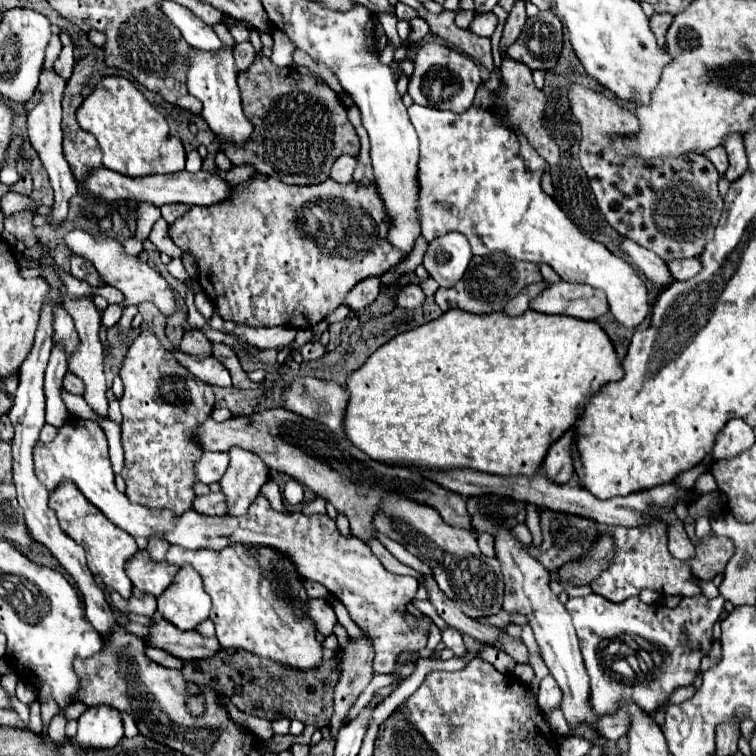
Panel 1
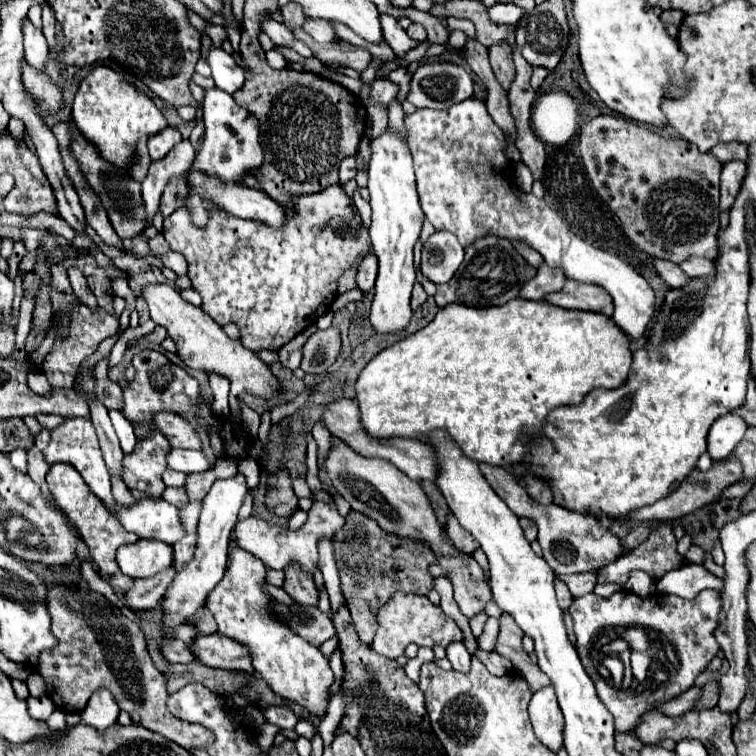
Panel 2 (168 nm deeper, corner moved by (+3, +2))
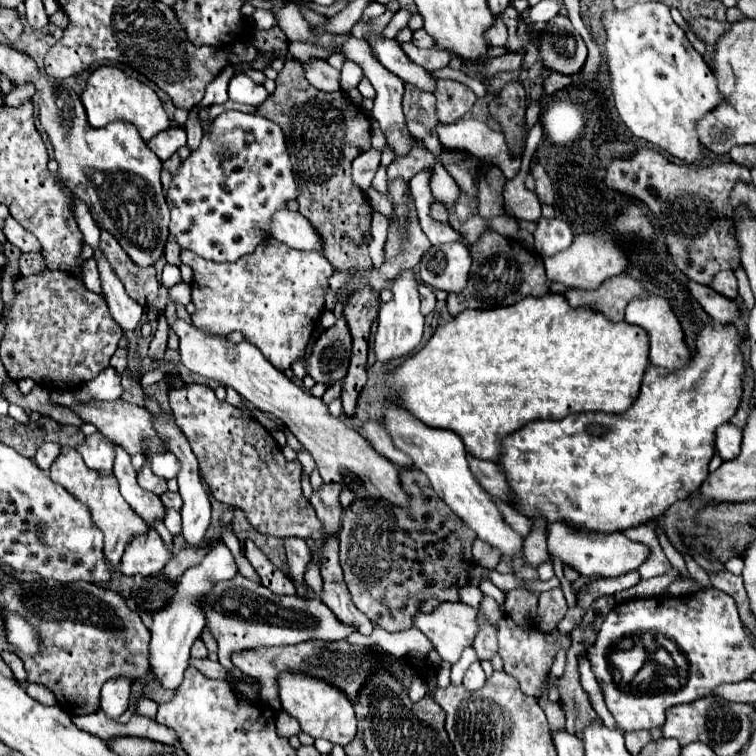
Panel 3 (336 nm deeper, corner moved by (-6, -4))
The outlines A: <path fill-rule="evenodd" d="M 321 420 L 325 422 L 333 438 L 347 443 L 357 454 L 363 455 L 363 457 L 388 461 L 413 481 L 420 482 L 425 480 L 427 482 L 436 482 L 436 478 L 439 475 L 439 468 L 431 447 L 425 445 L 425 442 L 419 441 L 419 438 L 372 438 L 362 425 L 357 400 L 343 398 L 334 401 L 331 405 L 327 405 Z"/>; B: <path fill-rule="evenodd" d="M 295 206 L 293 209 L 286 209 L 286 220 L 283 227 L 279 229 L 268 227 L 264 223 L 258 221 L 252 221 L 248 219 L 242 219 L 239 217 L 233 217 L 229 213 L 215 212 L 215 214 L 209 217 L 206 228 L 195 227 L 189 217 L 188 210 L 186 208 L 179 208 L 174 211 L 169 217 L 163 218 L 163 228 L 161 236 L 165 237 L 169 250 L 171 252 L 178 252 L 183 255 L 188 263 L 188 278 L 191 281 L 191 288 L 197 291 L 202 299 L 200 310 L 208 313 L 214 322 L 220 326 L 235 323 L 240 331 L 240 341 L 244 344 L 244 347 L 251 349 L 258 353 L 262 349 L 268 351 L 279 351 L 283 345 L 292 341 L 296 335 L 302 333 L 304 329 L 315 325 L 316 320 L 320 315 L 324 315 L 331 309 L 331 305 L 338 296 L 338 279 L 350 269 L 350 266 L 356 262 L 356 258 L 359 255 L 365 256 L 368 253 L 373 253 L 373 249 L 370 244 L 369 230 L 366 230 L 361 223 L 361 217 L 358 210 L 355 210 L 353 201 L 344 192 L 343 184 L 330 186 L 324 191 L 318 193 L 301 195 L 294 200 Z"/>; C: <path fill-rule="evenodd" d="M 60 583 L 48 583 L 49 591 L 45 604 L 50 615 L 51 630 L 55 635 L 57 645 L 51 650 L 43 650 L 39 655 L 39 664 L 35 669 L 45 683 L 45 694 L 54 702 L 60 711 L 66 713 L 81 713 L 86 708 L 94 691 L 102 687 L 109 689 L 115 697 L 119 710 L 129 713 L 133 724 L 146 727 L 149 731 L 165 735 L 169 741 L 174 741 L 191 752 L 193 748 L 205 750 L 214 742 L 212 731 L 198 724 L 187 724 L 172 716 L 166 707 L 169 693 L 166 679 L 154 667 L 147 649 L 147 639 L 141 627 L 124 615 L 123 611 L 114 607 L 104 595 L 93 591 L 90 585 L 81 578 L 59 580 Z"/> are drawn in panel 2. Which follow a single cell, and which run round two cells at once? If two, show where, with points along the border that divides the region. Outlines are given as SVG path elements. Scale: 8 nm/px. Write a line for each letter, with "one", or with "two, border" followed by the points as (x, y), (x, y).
A: one
B: one
C: one

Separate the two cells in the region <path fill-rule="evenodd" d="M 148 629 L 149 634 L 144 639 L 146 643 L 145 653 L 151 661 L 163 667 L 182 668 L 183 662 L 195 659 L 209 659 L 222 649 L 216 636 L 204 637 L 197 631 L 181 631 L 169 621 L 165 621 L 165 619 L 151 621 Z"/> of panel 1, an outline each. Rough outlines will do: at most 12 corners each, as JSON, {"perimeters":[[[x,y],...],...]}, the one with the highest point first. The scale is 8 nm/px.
{"perimeters":[[[151,621],[146,646],[183,662],[209,659],[222,649],[217,637]],[[146,646],[151,661],[163,667],[182,668],[182,659],[163,649]]]}

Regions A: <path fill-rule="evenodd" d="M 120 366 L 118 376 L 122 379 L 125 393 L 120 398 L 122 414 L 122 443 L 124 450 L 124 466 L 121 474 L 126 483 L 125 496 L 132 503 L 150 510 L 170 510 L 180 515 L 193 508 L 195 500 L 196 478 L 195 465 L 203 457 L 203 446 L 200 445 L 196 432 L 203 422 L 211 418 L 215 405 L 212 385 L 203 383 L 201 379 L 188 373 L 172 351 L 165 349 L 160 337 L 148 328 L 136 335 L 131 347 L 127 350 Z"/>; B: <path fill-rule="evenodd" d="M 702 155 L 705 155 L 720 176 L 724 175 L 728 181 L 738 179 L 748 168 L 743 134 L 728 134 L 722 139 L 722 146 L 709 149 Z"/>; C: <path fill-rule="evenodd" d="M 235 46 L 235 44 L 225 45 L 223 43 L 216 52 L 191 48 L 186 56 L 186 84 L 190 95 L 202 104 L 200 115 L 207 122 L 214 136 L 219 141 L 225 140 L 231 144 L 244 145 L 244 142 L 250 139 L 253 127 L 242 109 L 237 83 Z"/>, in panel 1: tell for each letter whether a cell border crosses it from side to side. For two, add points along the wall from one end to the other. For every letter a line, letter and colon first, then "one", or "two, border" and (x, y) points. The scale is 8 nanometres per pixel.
A: one
B: two, border (721, 146), (727, 153), (728, 158), (728, 166), (724, 175)
C: one

